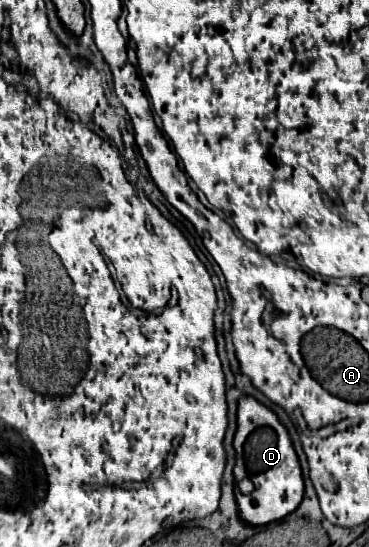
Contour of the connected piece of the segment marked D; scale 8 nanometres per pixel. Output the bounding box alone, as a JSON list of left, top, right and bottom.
[232,396,304,526]

